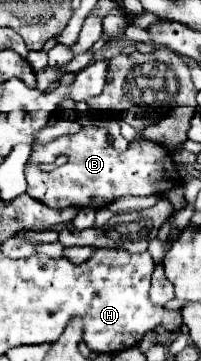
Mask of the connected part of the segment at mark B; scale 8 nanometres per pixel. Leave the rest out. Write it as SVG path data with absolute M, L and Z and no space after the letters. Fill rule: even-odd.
M81 129L75 135L61 135L49 143L33 143L29 161L25 165L25 177L27 177L27 195L53 207L53 209L75 207L75 209L95 209L95 211L113 203L117 197L163 195L179 183L179 175L177 175L177 169L171 161L171 155L161 145L157 145L153 141L135 141L127 147L127 151L121 153L121 151L115 151L113 145L107 143L107 133L103 129ZM55 153L67 155L69 161L63 167L57 167L49 173L39 171L39 155L55 155Z

